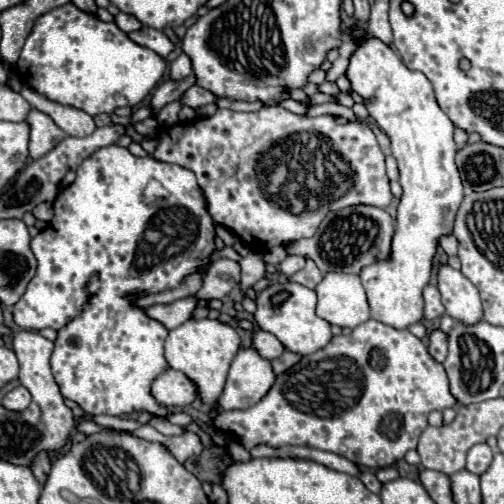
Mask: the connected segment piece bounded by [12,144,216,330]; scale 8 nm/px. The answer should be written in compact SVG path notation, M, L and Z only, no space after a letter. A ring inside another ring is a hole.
M116 144L100 148L88 156L78 166L76 180L56 196L52 208L54 218L50 224L30 240L30 250L38 260L36 276L28 282L24 296L14 304L12 310L14 322L24 330L60 330L74 320L90 300L86 284L94 274L98 274L100 284L112 290L116 296L158 294L178 288L184 278L194 272L206 272L210 266L210 256L216 250L214 220L206 210L206 200L194 172L176 164L158 162L152 156L132 156L126 148ZM150 180L158 180L170 192L166 200L146 204L144 198L140 198Z

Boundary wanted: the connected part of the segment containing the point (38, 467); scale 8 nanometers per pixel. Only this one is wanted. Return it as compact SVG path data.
M42 452L40 456L36 456L36 460L34 460L34 464L32 464L32 472L34 472L36 480L44 486L46 478L48 478L48 474L50 474L50 458L48 458L46 452Z

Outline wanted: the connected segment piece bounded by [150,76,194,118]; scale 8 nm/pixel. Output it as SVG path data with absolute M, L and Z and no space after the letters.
M194 76L188 78L188 80L182 80L180 84L176 84L174 80L164 80L152 94L152 100L150 100L150 108L152 108L152 116L156 118L158 112L168 104L168 102L174 102L178 100L190 86L194 84Z

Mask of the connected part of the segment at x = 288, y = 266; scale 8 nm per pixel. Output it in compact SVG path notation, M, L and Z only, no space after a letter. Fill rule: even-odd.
M290 254L278 268L282 270L282 274L284 276L290 276L290 274L294 274L294 272L298 272L298 270L302 270L304 268L304 258L302 256L296 256L296 254Z

